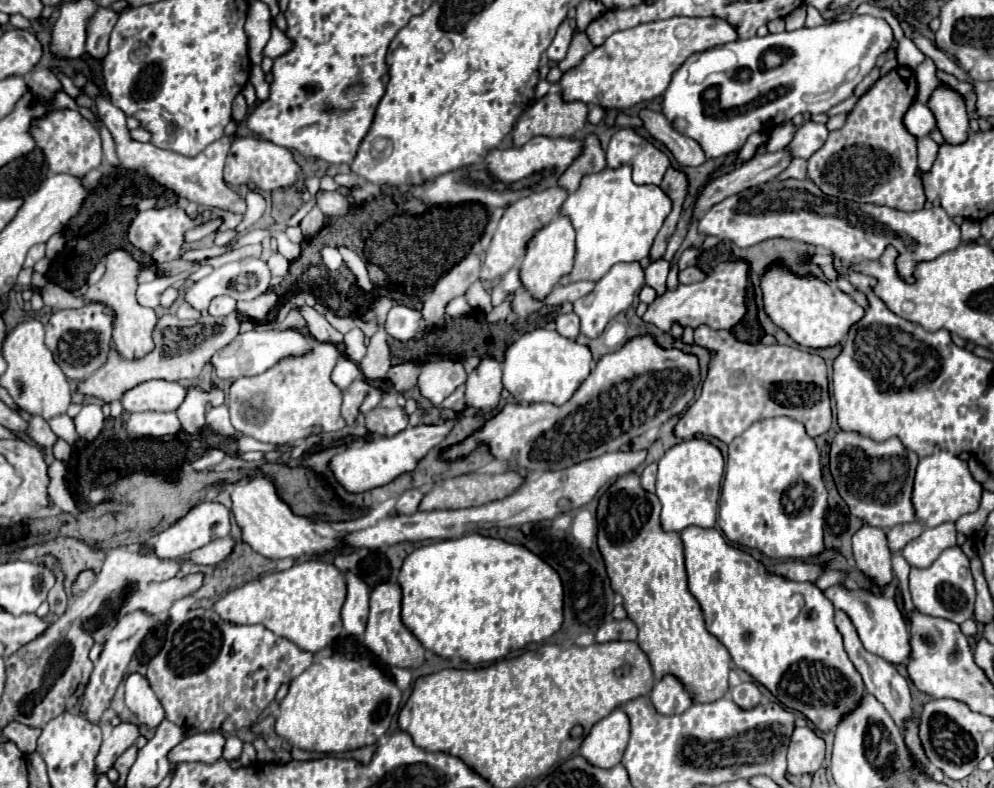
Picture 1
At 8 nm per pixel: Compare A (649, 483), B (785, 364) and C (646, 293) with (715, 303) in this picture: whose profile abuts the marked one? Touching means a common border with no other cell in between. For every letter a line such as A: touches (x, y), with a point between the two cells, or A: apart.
A: apart
B: touches (711, 327)
C: touches (647, 306)

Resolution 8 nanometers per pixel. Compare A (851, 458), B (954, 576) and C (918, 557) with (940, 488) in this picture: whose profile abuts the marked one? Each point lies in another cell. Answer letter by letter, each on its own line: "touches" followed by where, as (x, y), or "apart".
A: touches (912, 490)
B: apart
C: touches (939, 524)

